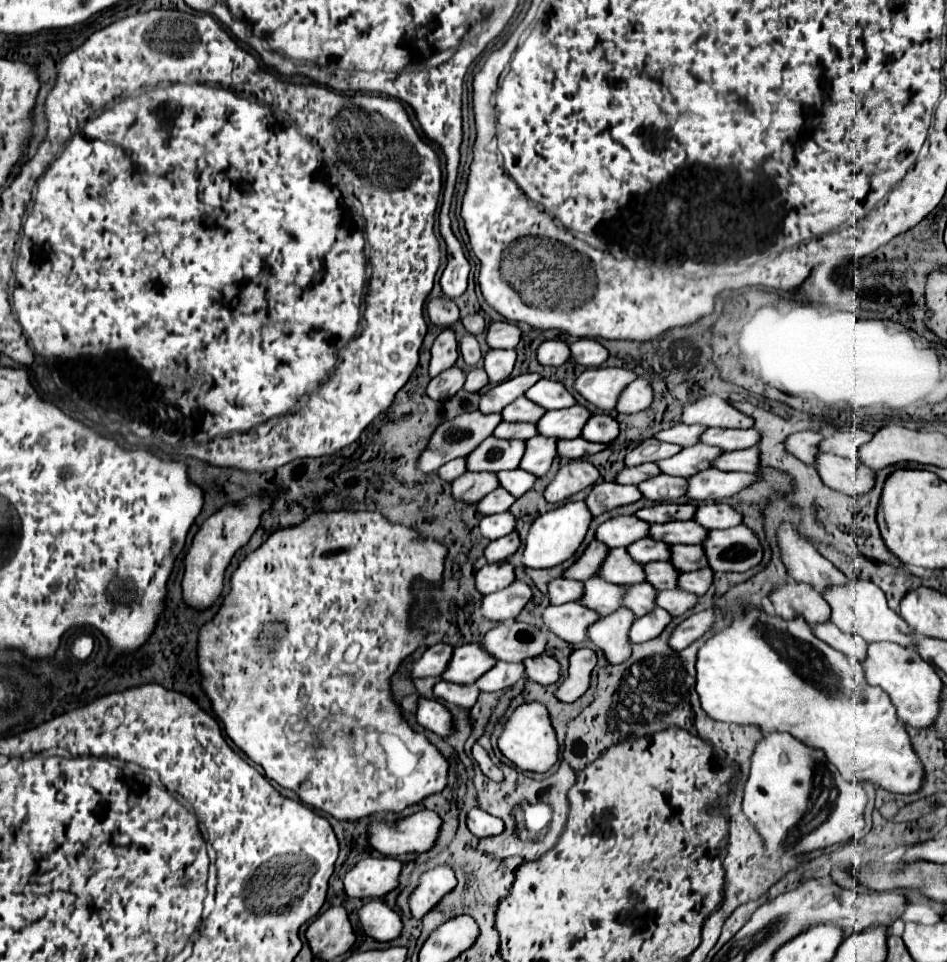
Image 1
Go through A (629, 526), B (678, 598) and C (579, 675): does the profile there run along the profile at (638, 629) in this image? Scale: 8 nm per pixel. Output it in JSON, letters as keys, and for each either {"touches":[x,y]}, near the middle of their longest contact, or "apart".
{"A":"apart","B":{"touches":[665,610]},"C":"apart"}

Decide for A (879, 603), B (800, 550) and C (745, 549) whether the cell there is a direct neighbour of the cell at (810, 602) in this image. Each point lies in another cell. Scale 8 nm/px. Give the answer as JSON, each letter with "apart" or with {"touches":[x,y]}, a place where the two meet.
{"A":{"touches":[829,607]},"B":{"touches":[809,585]},"C":"apart"}

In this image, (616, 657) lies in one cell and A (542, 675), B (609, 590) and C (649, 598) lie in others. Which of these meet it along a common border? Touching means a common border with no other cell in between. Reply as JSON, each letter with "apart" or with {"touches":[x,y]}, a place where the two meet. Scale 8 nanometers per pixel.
{"A":"apart","B":{"touches":[612,612]},"C":{"touches":[630,610]}}

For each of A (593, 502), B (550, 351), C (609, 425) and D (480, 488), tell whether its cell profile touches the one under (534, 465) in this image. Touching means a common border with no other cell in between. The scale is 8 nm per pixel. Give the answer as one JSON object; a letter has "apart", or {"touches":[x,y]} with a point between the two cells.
{"A":"apart","B":"apart","C":"apart","D":"apart"}

